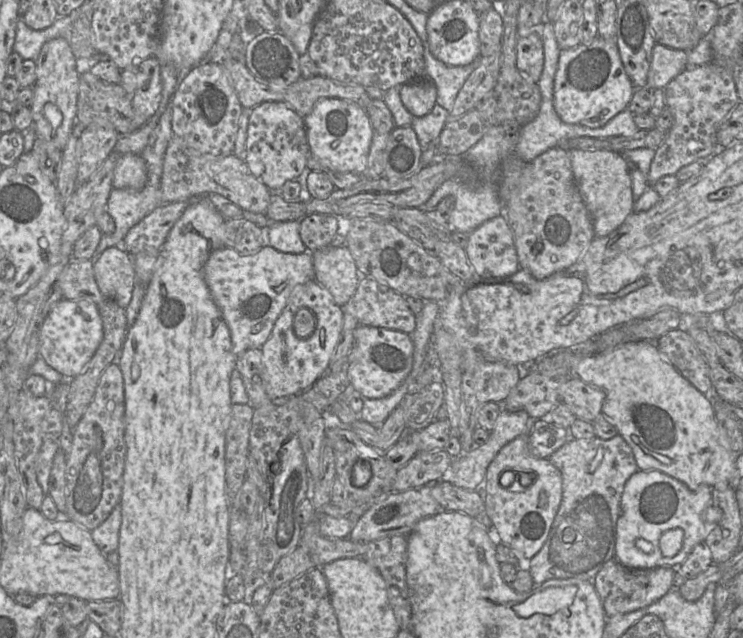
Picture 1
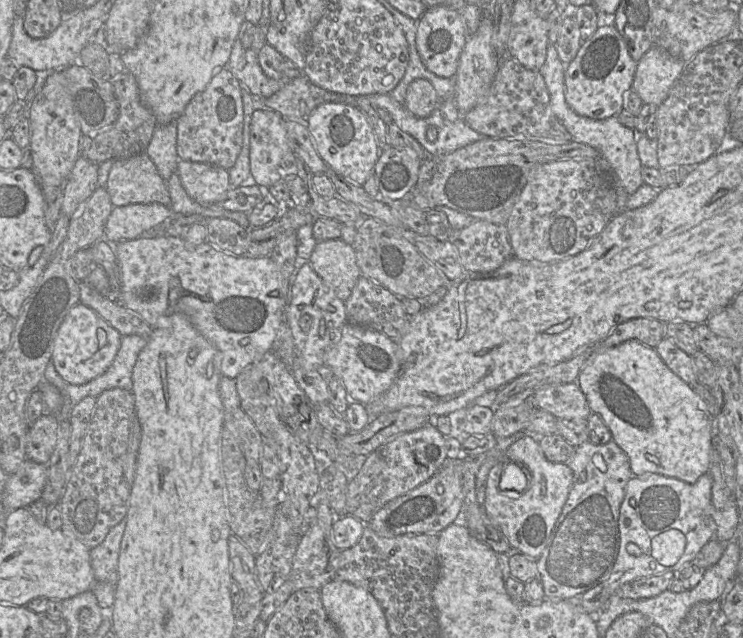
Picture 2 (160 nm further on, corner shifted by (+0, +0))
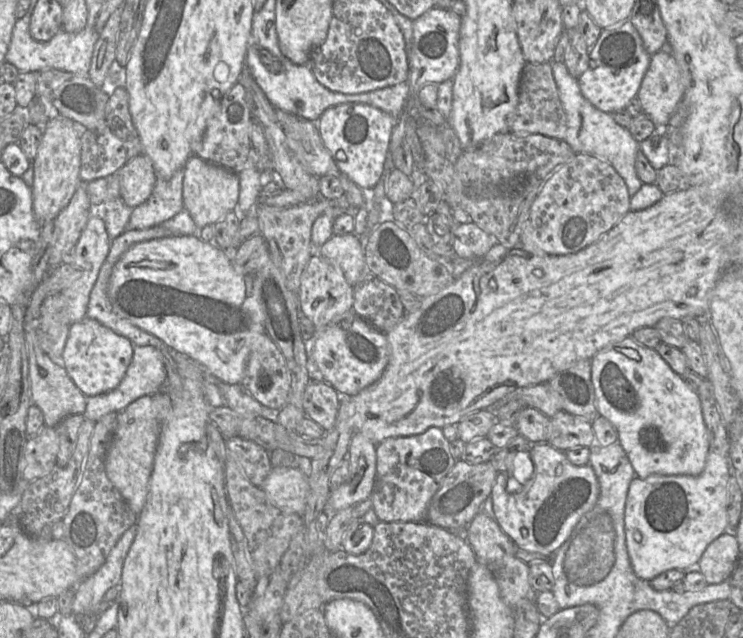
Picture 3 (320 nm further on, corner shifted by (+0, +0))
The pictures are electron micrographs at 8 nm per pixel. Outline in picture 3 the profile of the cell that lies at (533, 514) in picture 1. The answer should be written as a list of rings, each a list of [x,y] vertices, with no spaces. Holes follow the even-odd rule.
[[[546,442],[533,444],[529,456],[534,473],[519,491],[507,492],[507,472],[497,473],[490,494],[493,512],[499,527],[517,547],[552,556],[569,538],[580,518],[593,509],[600,487],[590,465],[570,463],[563,451]],[[521,529],[527,530],[525,538]]]

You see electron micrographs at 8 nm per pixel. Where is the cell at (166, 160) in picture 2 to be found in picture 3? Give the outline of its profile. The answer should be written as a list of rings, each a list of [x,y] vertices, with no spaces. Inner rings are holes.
[[[182,168],[169,179],[157,175],[156,184],[148,200],[133,208],[127,230],[160,225],[183,210],[183,178]]]

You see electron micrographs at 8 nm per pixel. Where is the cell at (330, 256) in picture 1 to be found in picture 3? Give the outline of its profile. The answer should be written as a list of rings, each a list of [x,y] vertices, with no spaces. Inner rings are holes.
[[[354,234],[333,235],[318,248],[318,254],[339,267],[352,287],[366,271],[363,248]]]

